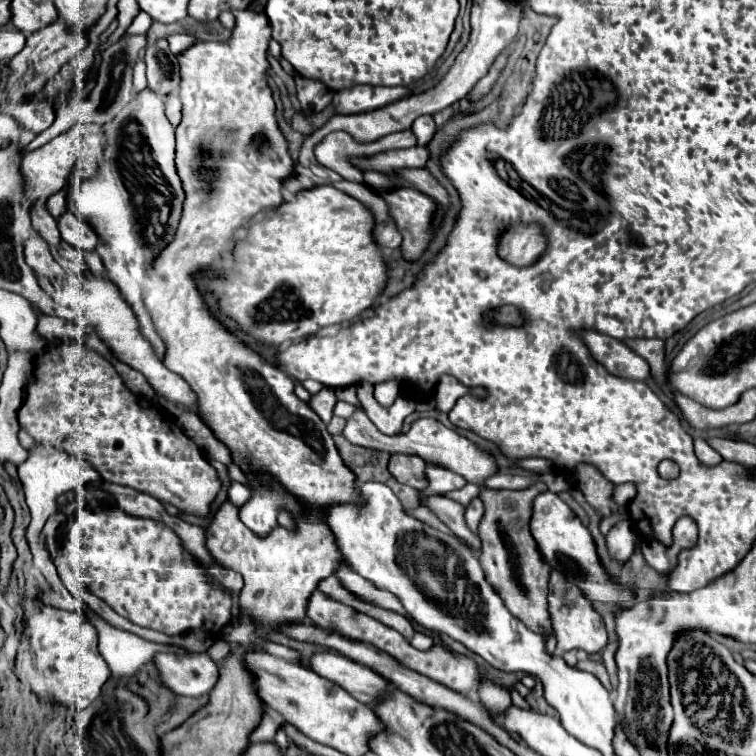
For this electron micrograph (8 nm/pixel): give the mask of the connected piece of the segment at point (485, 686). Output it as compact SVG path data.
M482 681L480 689L478 689L478 697L480 697L482 705L484 705L486 709L494 711L494 713L496 713L496 709L498 709L498 713L504 711L504 709L510 707L510 703L512 703L508 689L502 689L500 685L496 685L496 683L492 683L492 681Z

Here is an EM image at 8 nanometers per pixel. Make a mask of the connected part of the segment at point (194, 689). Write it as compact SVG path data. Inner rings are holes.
M160 651L152 661L158 669L158 683L176 695L206 695L220 677L218 665L210 659L208 653L176 655Z

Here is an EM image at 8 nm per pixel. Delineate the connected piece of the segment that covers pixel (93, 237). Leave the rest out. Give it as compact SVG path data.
M64 213L58 219L58 229L60 235L66 243L70 243L74 249L78 249L80 253L90 253L96 251L98 245L98 235L94 233L94 229L90 227L88 221L78 219L74 213Z

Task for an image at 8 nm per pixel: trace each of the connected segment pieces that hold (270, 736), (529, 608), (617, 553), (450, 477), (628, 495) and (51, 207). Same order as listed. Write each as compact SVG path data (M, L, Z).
M264 705L262 719L260 719L258 727L256 727L249 736L250 743L266 743L266 741L274 741L274 735L276 735L278 725L280 725L278 713Z
M532 485L522 491L504 489L482 489L480 499L484 501L484 517L478 525L482 539L480 563L486 573L486 581L502 597L506 609L514 613L528 629L546 637L552 635L552 621L548 613L548 563L538 553L536 541L530 535L530 509L532 499L546 491L546 485Z
M629 520L617 523L606 535L606 543L611 556L618 563L626 563L634 551L636 533Z
M426 465L426 481L428 487L424 491L448 491L448 489L462 489L466 485L466 481L456 475L454 471L440 467L440 465Z
M624 483L624 485L614 485L614 491L612 491L614 503L626 505L628 501L634 499L634 495L636 495L636 487L634 487L634 485L628 485L628 483Z
M59 191L52 195L46 203L46 207L50 214L57 219L66 210L66 193L65 191Z

